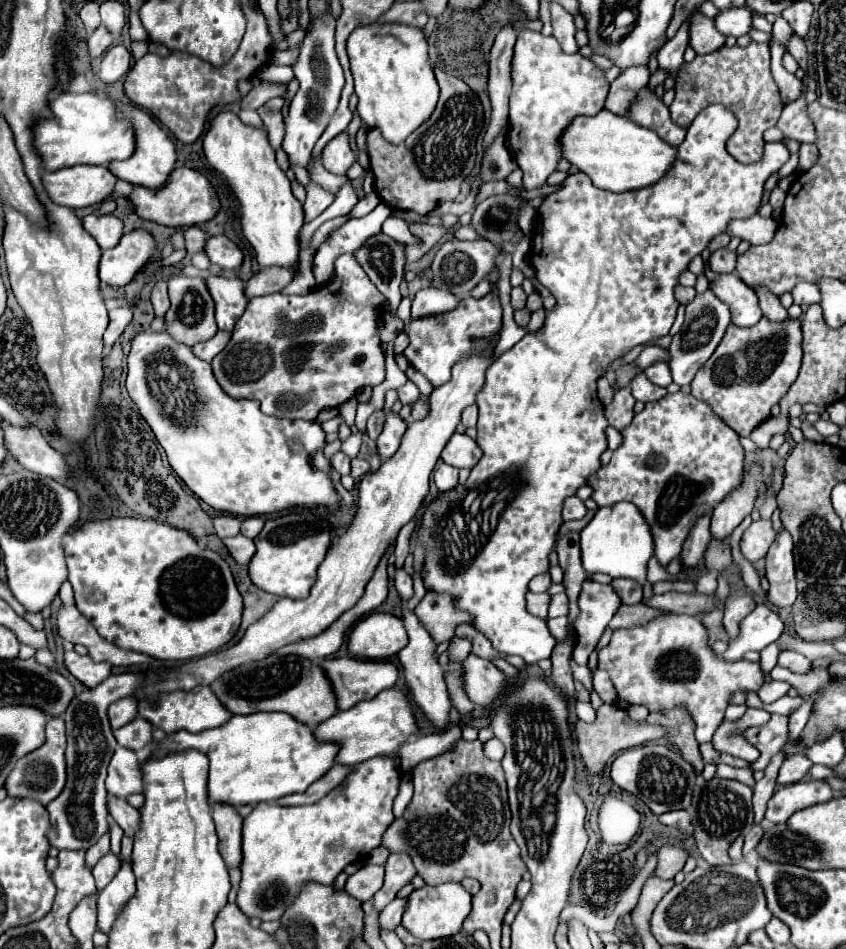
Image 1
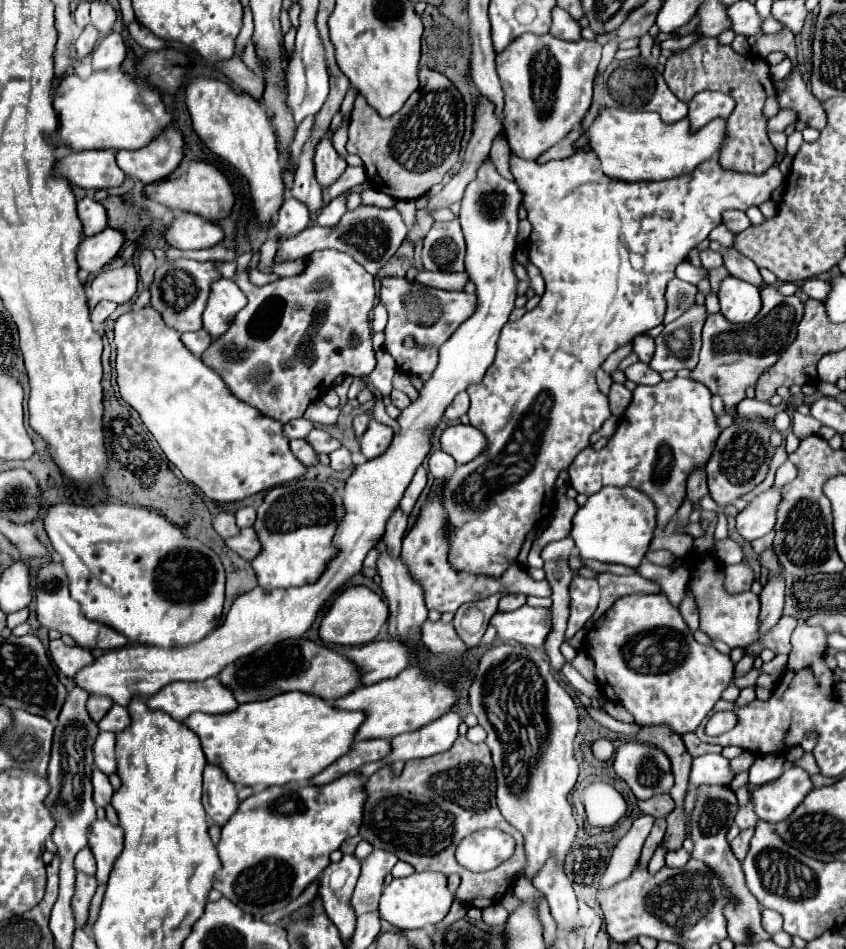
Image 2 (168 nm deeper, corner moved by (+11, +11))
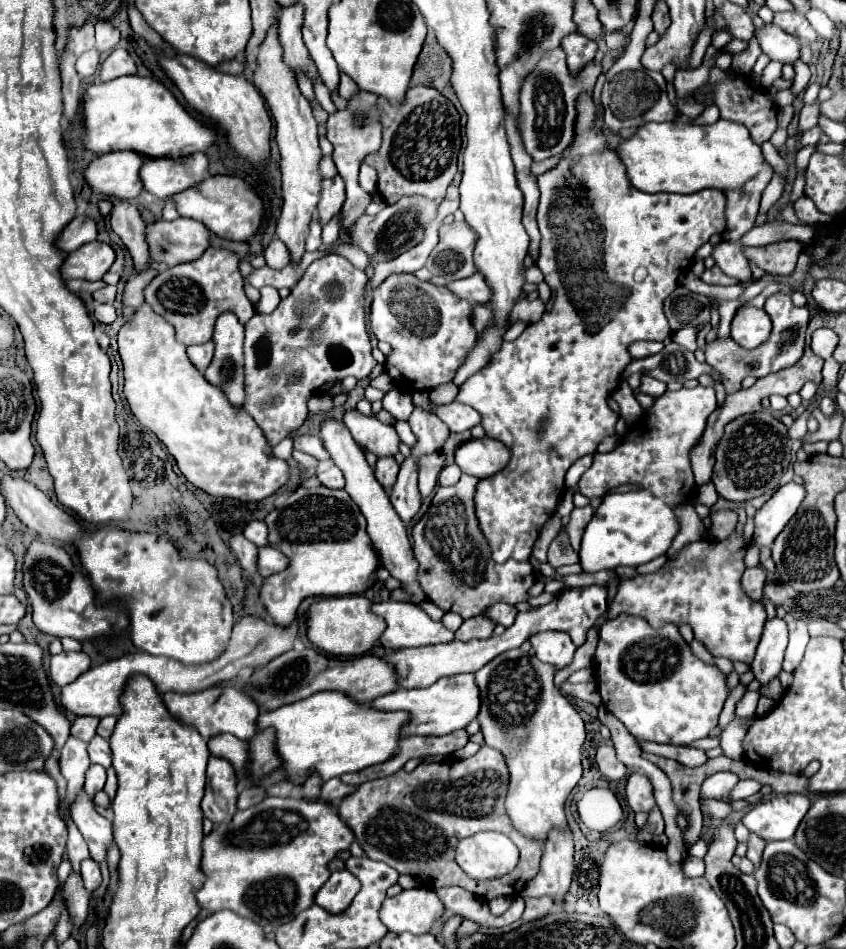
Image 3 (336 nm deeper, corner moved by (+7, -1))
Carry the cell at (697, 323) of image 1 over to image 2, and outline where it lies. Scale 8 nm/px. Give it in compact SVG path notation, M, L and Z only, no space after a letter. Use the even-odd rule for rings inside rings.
M692 304L680 318L664 324L664 330L656 336L656 352L650 366L656 372L682 368L692 370L698 364L702 326L706 318L706 306Z

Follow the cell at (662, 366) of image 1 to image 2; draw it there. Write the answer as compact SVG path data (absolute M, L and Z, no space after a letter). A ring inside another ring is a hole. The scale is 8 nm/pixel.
M644 334L636 336L636 338L634 338L634 352L638 354L640 362L650 364L652 354L654 354L654 340L652 340L650 336L644 336Z

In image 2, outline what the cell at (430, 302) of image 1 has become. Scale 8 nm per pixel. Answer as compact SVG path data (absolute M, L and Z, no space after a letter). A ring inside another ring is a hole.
M422 270L416 276L416 282L420 282L422 286L440 288L440 290L462 290L466 280L468 280L466 272L464 274L452 274L452 272L428 272L428 270Z

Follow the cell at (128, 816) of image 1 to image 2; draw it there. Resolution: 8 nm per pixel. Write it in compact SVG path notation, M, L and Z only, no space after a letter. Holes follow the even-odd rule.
M94 770L92 786L94 786L94 802L96 802L96 806L106 808L112 802L112 794L114 794L114 790L112 790L112 786L108 782L108 776L102 774L100 770Z

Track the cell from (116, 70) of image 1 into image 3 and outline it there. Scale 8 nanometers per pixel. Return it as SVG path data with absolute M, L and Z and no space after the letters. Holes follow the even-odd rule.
M116 48L100 66L100 80L102 82L108 82L108 80L114 80L114 78L120 78L120 76L126 76L126 74L136 74L136 64L132 60L132 56L122 50L122 48Z

